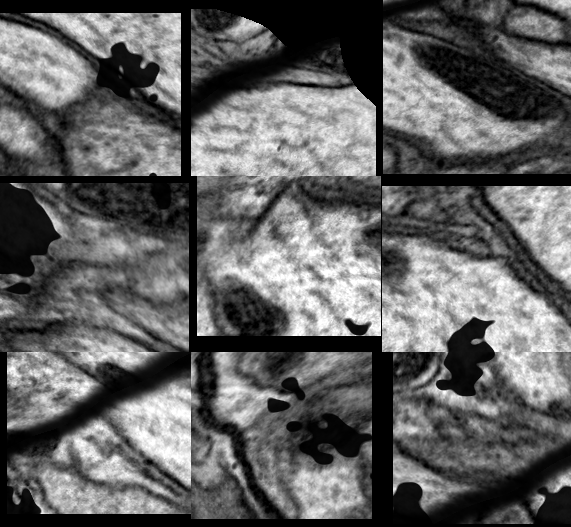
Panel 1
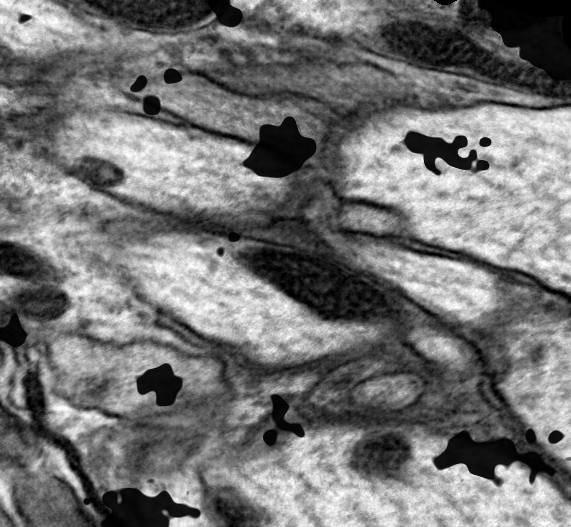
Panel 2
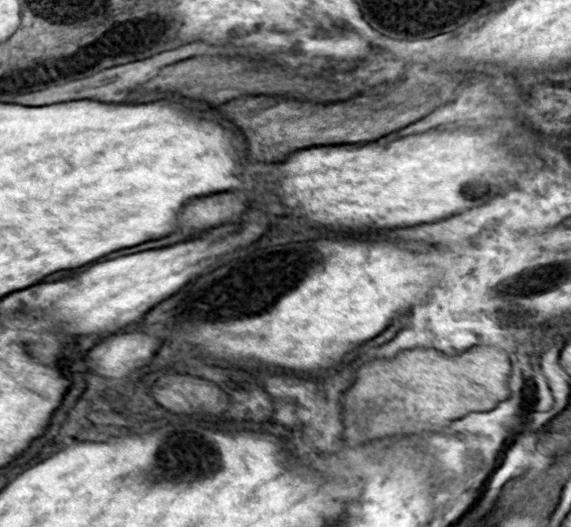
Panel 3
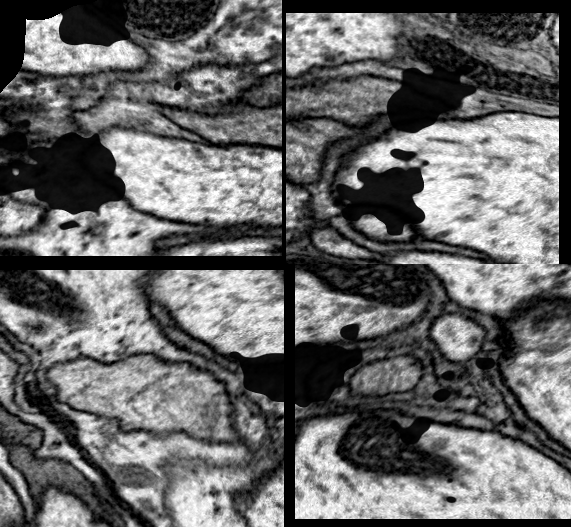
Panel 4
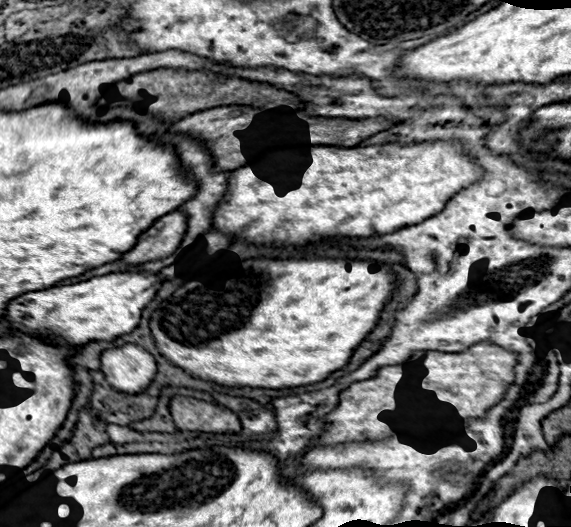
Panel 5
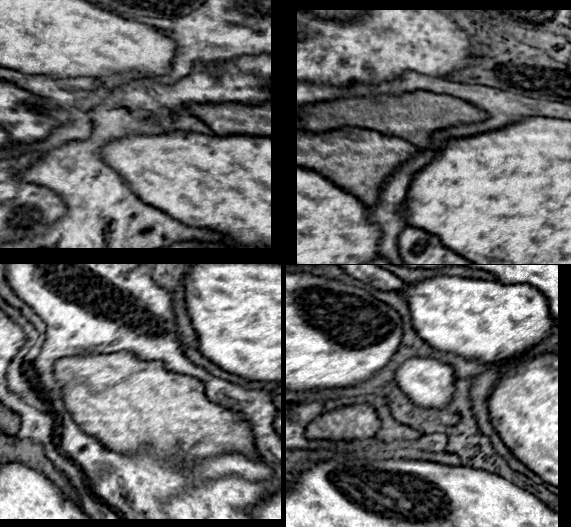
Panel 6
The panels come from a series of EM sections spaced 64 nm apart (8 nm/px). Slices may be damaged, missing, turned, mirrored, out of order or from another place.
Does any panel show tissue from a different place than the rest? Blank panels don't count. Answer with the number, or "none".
none

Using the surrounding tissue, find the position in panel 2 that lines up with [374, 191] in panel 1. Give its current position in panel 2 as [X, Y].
[386, 406]

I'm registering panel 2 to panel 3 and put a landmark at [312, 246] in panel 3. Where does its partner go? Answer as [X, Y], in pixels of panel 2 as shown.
[268, 248]

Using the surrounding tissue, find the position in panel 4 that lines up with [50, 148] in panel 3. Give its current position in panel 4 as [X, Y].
[547, 151]

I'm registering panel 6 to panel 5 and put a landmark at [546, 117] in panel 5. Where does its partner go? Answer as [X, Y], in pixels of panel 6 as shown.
[16, 100]

